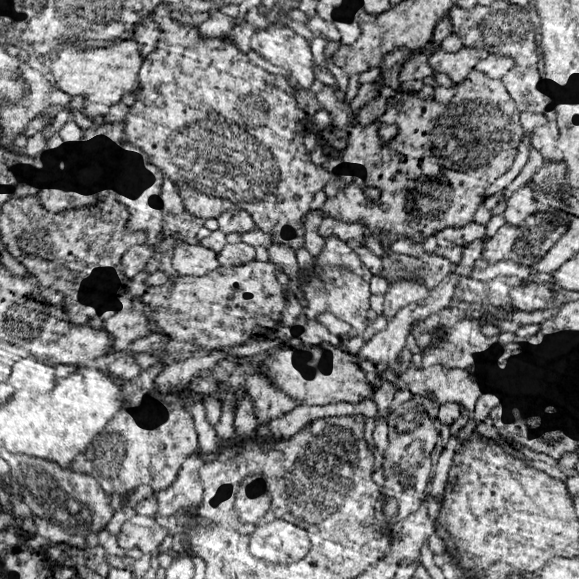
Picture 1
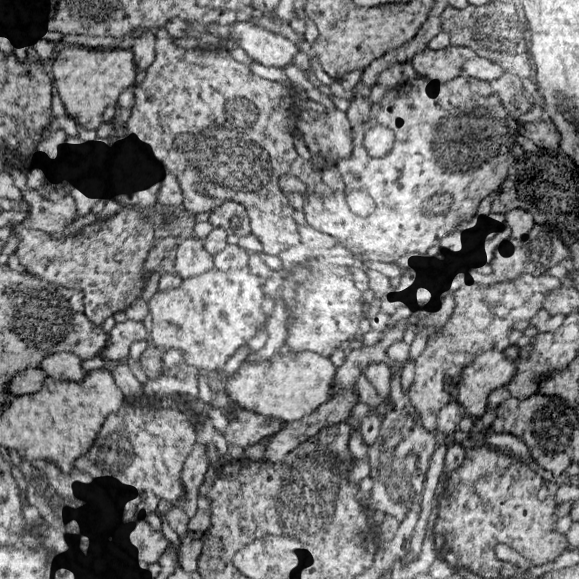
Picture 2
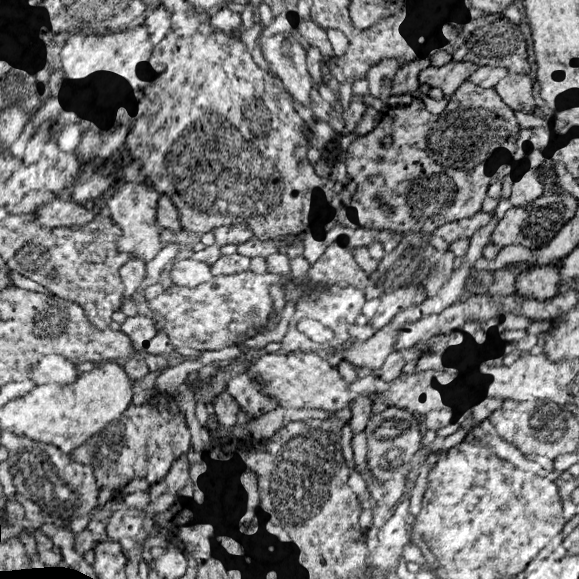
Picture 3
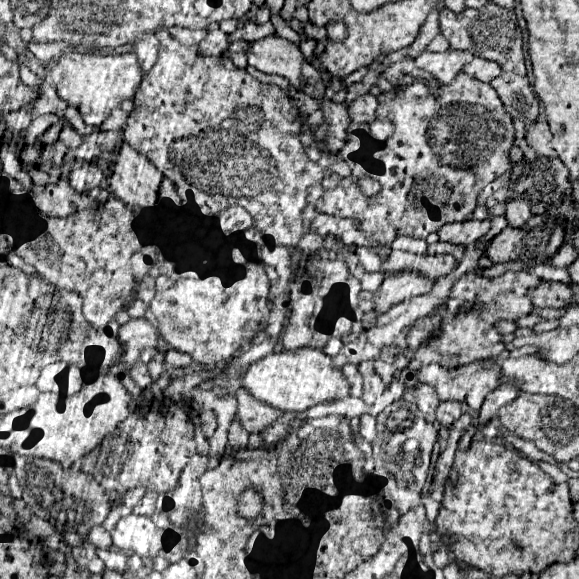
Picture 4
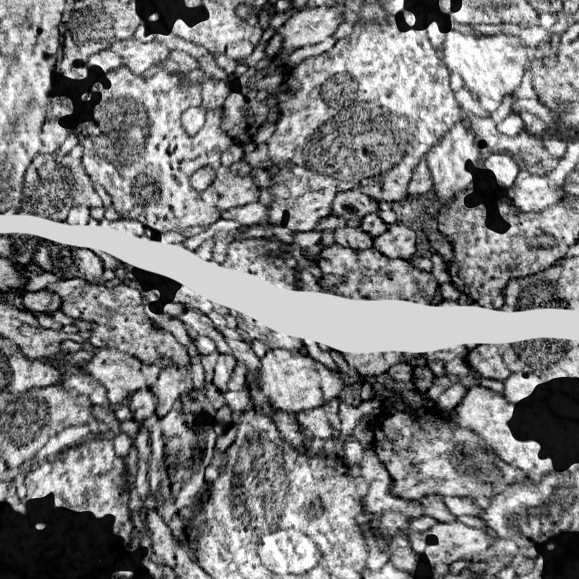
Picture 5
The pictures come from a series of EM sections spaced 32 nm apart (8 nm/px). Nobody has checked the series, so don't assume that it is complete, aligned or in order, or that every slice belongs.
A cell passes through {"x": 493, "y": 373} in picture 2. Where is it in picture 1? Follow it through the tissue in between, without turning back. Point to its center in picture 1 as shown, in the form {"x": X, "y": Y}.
{"x": 441, "y": 385}

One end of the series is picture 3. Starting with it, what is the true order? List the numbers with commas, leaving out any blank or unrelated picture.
3, 1, 4, 5, 2

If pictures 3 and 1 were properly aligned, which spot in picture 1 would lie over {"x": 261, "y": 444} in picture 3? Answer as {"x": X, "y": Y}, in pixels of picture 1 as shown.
{"x": 282, "y": 441}

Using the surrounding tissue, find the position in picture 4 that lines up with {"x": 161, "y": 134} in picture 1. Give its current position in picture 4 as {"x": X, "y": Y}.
{"x": 162, "y": 139}

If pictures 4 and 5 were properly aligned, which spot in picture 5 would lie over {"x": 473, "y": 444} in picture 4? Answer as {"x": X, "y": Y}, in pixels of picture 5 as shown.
{"x": 109, "y": 441}

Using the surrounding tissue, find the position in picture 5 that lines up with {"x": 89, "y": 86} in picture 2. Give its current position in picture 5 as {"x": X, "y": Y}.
{"x": 492, "y": 71}

